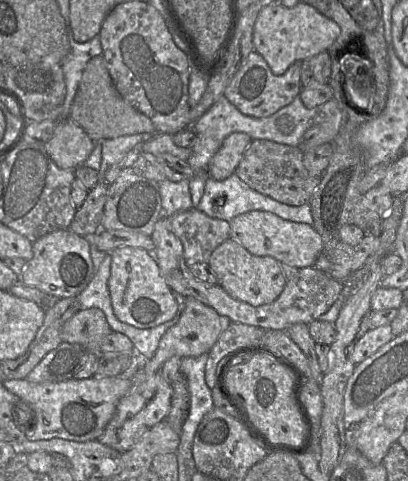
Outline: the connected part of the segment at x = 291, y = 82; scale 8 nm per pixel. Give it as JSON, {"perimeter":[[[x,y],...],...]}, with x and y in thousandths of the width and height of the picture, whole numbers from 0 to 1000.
{"perimeter":[[[620,104],[566,164],[549,200],[600,239],[627,245],[659,243],[708,218],[735,195],[740,129],[728,127],[716,133],[694,156],[674,156],[650,123]]]}

